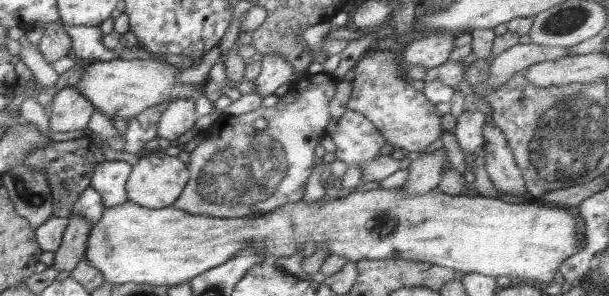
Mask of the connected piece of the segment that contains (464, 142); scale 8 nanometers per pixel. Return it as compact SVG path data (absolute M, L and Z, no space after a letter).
M481 111L463 112L458 117L454 134L465 155L478 152L486 144L483 134L485 117L486 113Z

